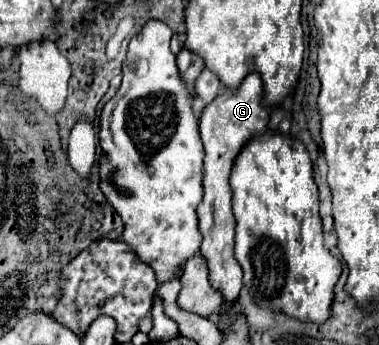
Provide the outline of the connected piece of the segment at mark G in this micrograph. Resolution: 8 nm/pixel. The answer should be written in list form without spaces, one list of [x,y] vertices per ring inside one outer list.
[[[258,72],[248,74],[238,88],[226,88],[218,94],[200,116],[200,136],[204,142],[204,198],[198,204],[198,228],[202,232],[200,252],[210,268],[210,282],[214,288],[220,288],[224,302],[232,304],[242,290],[242,268],[234,258],[234,228],[236,220],[232,214],[232,190],[228,184],[230,168],[240,152],[240,148],[254,136],[266,130],[270,118],[270,108],[264,104],[264,86]]]

